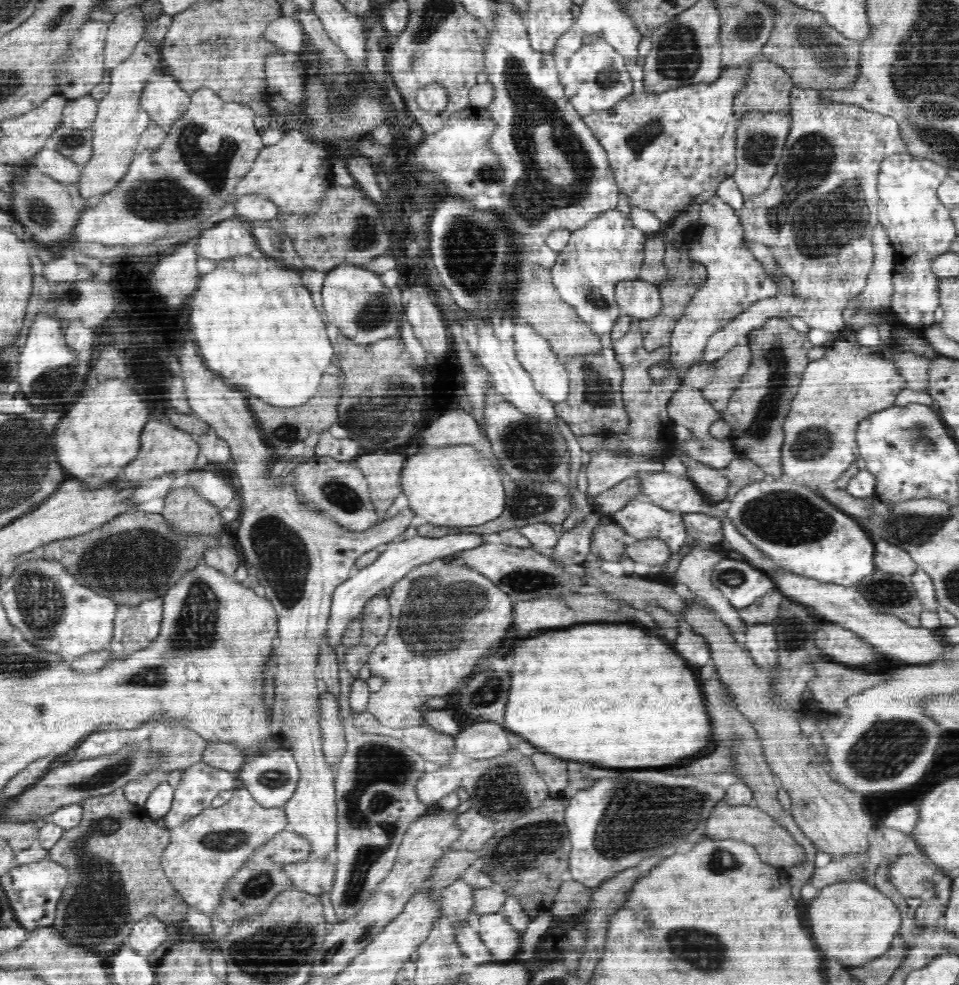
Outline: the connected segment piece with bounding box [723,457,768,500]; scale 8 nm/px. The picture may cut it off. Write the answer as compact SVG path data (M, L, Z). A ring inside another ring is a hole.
M736 457L723 469L723 474L729 481L727 499L730 500L742 486L748 486L752 482L768 478L762 468L754 464L750 459ZM766 476L766 478L764 478Z

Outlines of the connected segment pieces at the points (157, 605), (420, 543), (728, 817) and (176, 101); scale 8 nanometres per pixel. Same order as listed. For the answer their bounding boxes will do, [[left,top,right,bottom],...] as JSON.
[[108,598,162,656],[325,531,484,648],[706,798,805,868],[140,74,191,129]]

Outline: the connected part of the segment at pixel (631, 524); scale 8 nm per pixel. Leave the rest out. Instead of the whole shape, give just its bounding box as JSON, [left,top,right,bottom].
[611,498,690,555]

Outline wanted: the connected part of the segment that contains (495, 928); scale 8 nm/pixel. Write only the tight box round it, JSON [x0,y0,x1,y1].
[478,911,523,962]

